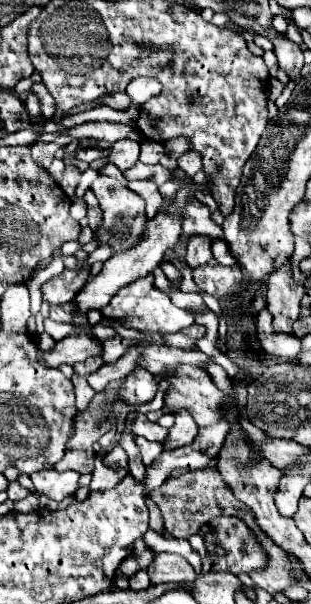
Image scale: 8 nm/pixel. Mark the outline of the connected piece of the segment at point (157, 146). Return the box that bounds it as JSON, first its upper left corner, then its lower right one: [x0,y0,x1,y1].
[141,137,165,163]

